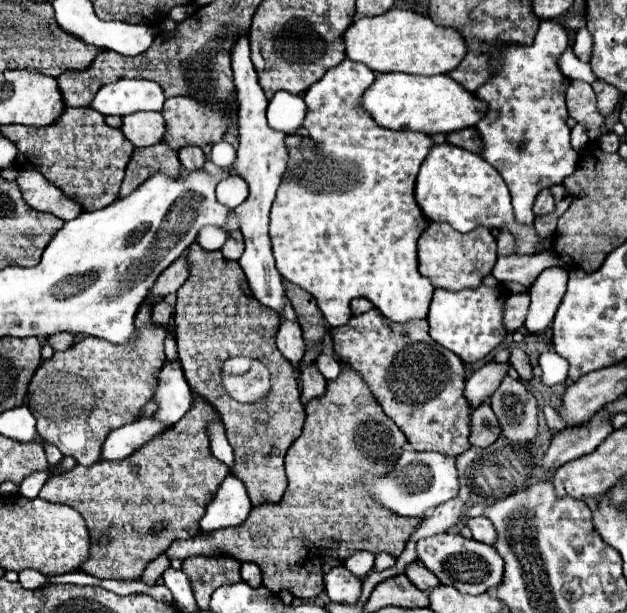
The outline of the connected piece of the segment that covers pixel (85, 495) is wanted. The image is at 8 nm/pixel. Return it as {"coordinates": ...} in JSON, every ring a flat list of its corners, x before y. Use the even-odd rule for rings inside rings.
{"coordinates":[[196,396,196,404,180,422,176,422,170,430,156,436,138,448,132,456,110,462,100,460,94,466,76,466,66,474,52,476,40,490,40,498,48,502,60,502,72,506,82,514,86,526,90,530,92,550,90,558,82,564,82,572,96,578,114,578,114,580,138,580,148,562,160,556,174,540,192,538,198,534,198,522,206,512,206,506,216,496,222,480,230,474,230,468,212,456,206,424,214,418,214,408,200,396],[130,466,138,466,138,474,130,472]]}

